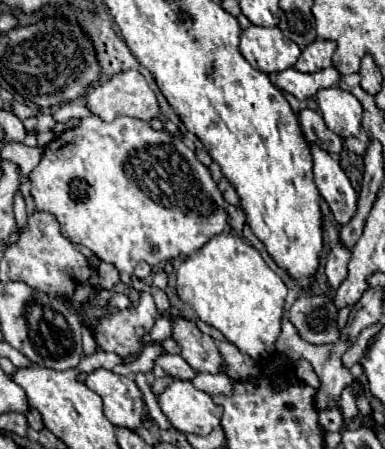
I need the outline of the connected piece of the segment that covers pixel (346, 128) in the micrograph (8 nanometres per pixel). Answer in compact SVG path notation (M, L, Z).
M335 87L317 91L317 105L325 119L325 125L341 139L359 135L361 131L361 103L349 93Z

